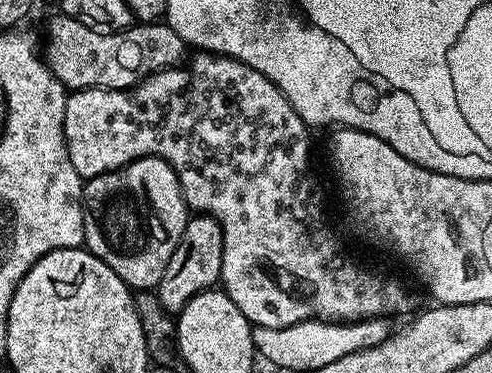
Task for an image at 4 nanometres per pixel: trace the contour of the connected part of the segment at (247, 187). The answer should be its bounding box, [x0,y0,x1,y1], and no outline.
[64,52,415,328]

